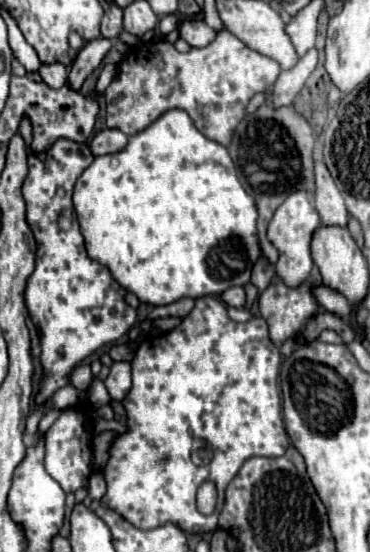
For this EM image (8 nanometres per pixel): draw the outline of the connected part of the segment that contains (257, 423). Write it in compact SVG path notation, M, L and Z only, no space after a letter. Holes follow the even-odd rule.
M205 296L195 300L195 308L191 310L189 316L185 316L181 320L179 326L175 326L171 332L167 334L159 334L159 336L147 336L139 342L139 348L135 350L135 356L131 360L131 370L133 370L133 386L127 392L123 406L127 412L127 432L123 434L123 438L115 438L111 448L109 448L109 460L103 466L103 476L107 482L107 492L101 498L101 506L115 510L117 514L121 514L129 524L141 528L141 530L153 530L157 526L165 526L165 522L173 522L177 528L191 532L191 534L205 534L205 532L213 532L217 530L217 518L221 514L223 508L223 496L225 496L225 488L227 484L235 478L235 474L239 472L239 468L243 466L245 460L253 458L253 456L267 456L267 458L275 458L285 454L287 446L289 446L289 436L283 428L283 418L281 418L281 398L279 398L279 366L281 366L281 354L279 350L273 346L273 342L269 340L269 330L267 330L267 322L263 318L251 318L249 322L233 322L227 316L227 308L225 304L217 298L217 296ZM201 482L219 482L219 500L217 500L217 508L213 514L205 516L195 508L195 492L197 486Z

